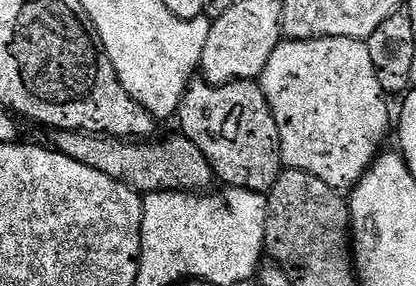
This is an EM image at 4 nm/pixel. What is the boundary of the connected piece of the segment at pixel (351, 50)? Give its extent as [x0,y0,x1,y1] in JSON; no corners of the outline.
[258,37,389,191]

